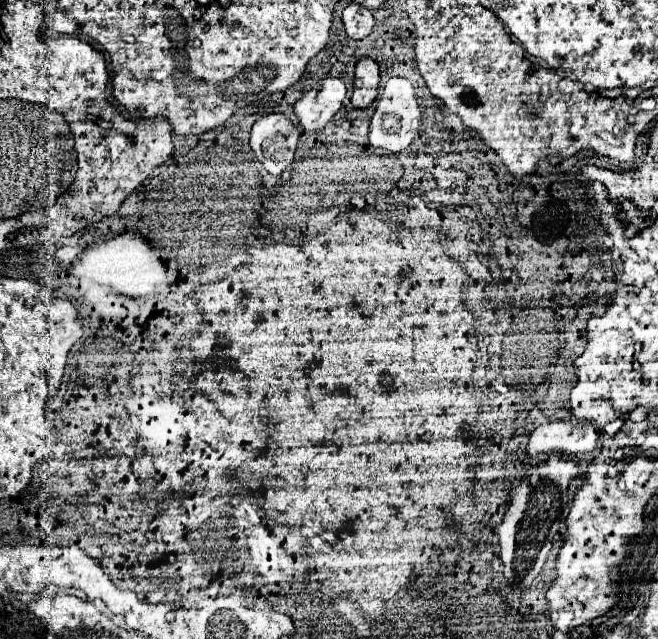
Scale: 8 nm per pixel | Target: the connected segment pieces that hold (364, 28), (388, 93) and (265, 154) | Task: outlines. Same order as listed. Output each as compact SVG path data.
M350 2L350 4L344 8L344 12L342 12L342 22L344 22L346 34L348 34L352 40L364 40L364 38L372 32L372 28L374 28L374 24L376 24L372 12L370 12L368 8L362 8L360 4L354 4L354 2Z
M398 76L390 78L382 88L376 112L370 122L370 140L376 146L386 146L386 142L390 142L392 152L402 152L416 138L418 130L420 130L420 106L416 102L412 84L406 78L398 78Z
M286 114L262 116L250 132L250 148L264 168L278 176L294 166L294 152L298 144L298 128Z

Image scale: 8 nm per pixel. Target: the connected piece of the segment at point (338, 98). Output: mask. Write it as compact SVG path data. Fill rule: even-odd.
M324 78L318 82L318 88L308 90L304 98L294 104L294 114L306 130L318 132L342 108L344 98L344 82L340 78Z

